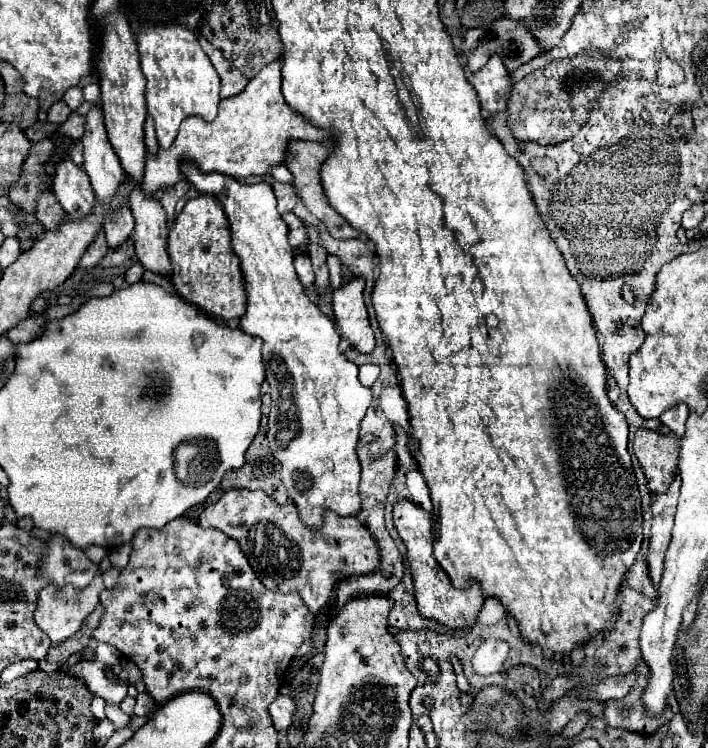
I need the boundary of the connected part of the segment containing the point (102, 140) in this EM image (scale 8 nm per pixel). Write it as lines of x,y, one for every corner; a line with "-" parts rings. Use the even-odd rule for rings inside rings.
94,104
84,120
84,170
90,176
92,188
94,192
116,192
124,180
124,170
120,166
118,154
108,140
102,108

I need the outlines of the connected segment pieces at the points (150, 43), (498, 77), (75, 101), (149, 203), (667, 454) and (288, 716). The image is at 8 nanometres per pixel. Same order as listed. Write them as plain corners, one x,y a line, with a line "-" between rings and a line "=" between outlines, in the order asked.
150,26
138,32
138,52
140,52
140,64
142,72
148,80
146,84
146,106
148,114
154,118
156,124
156,136
160,148
172,146
178,134
178,126
184,118
198,114
204,120
214,120
218,114
218,102
220,102
220,78
216,76
216,70
212,68
212,62
204,54
204,50
198,44
198,38
188,28
180,26
=
490,56
486,66
470,74
468,80
480,96
484,118
506,110
512,92
512,82
510,72
504,68
504,62
498,56
=
78,86
66,90
66,94
64,94
64,102
66,102
72,110
76,110
82,100
84,100
84,98
82,98
82,88
78,88
=
134,190
130,196
130,208
136,220
132,240
136,244
138,260
146,270
170,276
172,264
166,252
168,224
162,204
154,198
146,198
140,190
=
638,428
632,448
648,480
648,488
652,492
666,492
678,474
680,436
664,436
646,428
=
278,694
276,700
270,704
268,712
272,716
272,722
274,722
274,728
280,732
280,730
286,730
292,722
292,714
294,714
294,702
288,698
288,696
282,696

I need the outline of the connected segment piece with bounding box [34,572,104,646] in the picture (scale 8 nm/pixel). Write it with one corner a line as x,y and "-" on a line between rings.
98,572
92,578
92,584
88,584
88,588
82,588
80,592
76,592
76,588
64,588
64,592
56,592
56,588
52,586
46,586
38,592
38,608
36,608
34,620
42,628
42,632
48,634
48,638
52,640
52,646
62,644
66,638
74,636
80,630
84,618
90,612
94,612
94,608
98,606
98,596
102,590
104,590
104,580
102,580
102,572

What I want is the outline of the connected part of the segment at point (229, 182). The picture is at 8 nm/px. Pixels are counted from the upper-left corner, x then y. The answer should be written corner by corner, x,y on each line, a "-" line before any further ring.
184,166
186,180
198,188
202,194
222,196
226,192
224,212
232,230
232,248
236,250
242,262
242,274
246,280
248,310
240,318
240,328
246,334
260,336
264,340
262,360
266,366
266,382
272,390
272,410
268,418
268,442
270,450
282,464
282,480
288,488
292,502
298,506
300,518
310,528
320,528
322,514
332,510
340,516
356,516
360,512
360,462
356,456
358,428
360,420
366,414
366,408
372,404
370,388
362,386
358,380
358,366
338,350
340,334
334,322
314,304
304,292
296,272
294,272
294,252
286,238
286,224
276,210
276,196
272,186
266,182
244,184
236,178
230,178
220,172
202,174
196,166

